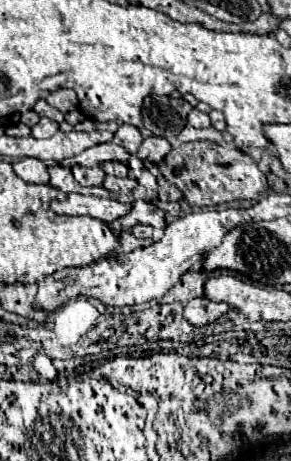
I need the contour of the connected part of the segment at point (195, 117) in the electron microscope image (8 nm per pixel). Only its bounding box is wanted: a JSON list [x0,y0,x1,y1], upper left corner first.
[188,109,210,129]

